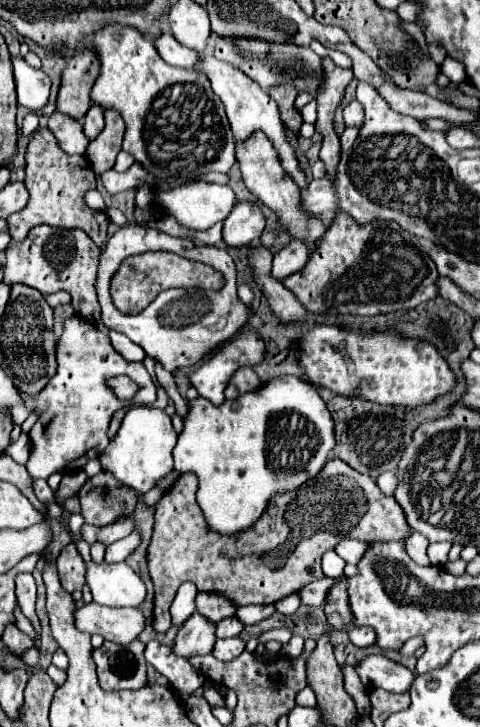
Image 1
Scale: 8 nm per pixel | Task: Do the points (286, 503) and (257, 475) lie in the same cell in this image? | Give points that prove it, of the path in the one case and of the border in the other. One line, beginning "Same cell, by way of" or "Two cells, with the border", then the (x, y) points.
Two cells, with the border (239, 534), (255, 526), (274, 496), (300, 489), (307, 480), (317, 476), (325, 465)

